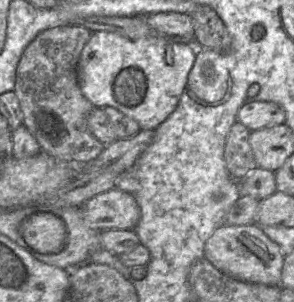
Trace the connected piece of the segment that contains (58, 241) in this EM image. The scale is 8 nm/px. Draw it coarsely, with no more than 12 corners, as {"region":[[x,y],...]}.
{"region":[[51,213],[25,218],[19,233],[40,254],[60,252],[67,230]]}

